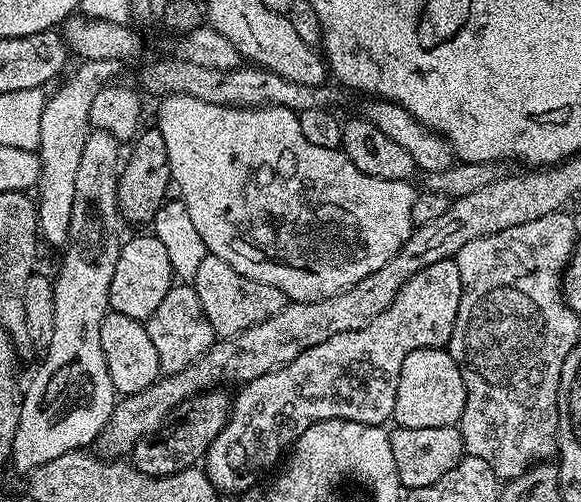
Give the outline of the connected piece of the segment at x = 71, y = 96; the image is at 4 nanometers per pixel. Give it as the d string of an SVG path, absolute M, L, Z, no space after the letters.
M117 59L87 60L79 66L69 80L46 99L40 122L40 146L37 149L41 166L37 187L38 229L44 241L46 238L58 248L64 247L69 237L76 171L79 170L83 147L91 131L91 103L97 92L123 68L122 61Z

